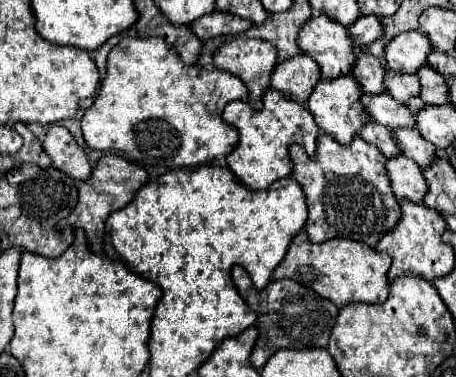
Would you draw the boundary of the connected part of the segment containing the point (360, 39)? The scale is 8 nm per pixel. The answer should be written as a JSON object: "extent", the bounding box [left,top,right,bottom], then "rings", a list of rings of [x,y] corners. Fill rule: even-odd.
{"extent":[349,16,383,46],"rings":[[[361,16],[353,26],[349,26],[349,32],[355,46],[365,46],[383,38],[383,24],[379,16]]]}

